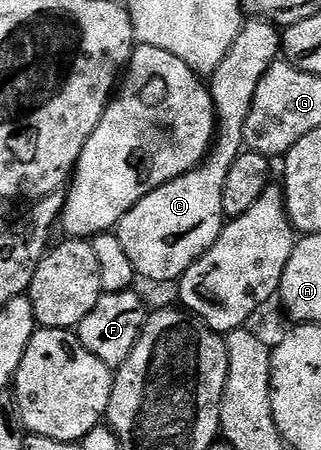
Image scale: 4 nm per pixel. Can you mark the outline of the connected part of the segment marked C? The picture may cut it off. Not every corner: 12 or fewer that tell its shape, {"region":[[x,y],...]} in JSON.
{"region":[[245,21],[210,76],[207,158],[149,189],[114,232],[141,279],[175,283],[224,231],[256,78],[282,34]]}

